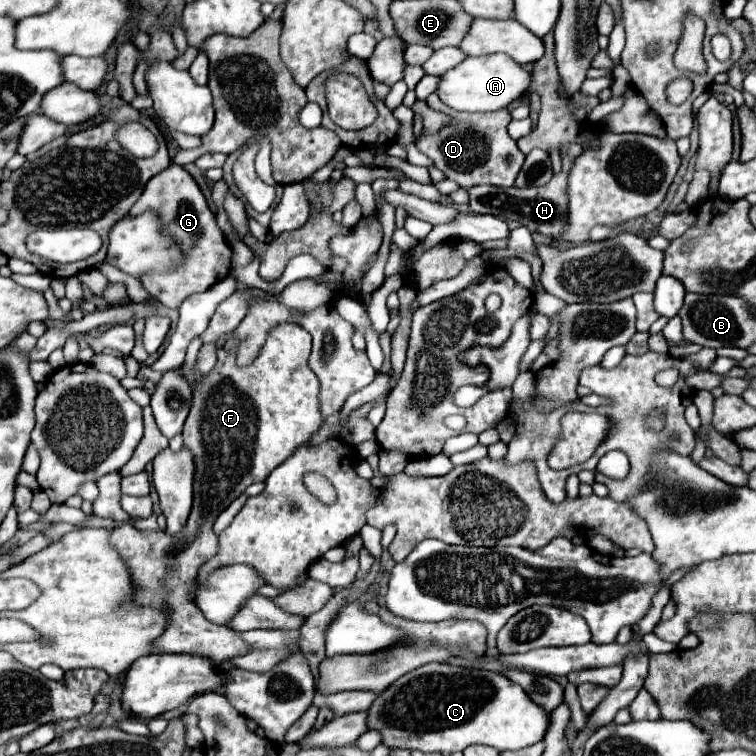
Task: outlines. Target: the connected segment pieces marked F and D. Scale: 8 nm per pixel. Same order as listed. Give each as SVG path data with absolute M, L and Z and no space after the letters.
M292 323L274 327L260 355L248 367L236 365L234 335L222 335L216 347L220 347L220 359L216 363L216 369L210 375L206 375L200 385L194 385L192 409L184 423L184 445L194 453L194 459L196 459L194 505L186 521L186 527L178 535L166 535L166 531L140 531L132 527L130 523L120 523L114 527L110 535L110 543L126 559L130 573L134 575L132 579L134 579L134 585L138 587L134 601L140 605L152 605L152 607L164 605L172 615L174 625L170 625L166 633L154 643L154 653L178 653L178 651L194 653L194 655L206 655L214 659L216 663L222 663L222 661L230 661L232 657L246 655L250 647L244 643L240 633L234 631L232 627L210 623L202 615L202 611L198 611L198 607L190 601L190 595L188 595L198 567L218 551L218 537L214 535L212 525L216 517L236 497L240 497L248 485L256 481L264 481L270 475L270 471L278 467L280 463L284 463L298 445L306 443L322 427L322 417L318 407L320 383L316 375L312 373L312 369L308 367L310 335L302 327Z
M436 93L428 97L428 105L440 113L450 115L456 123L446 127L434 135L420 135L416 147L428 155L434 165L448 175L448 179L456 181L460 187L474 187L474 185L494 185L494 187L512 187L514 179L524 163L524 153L516 147L516 141L508 135L506 127L510 123L510 113L506 109L494 113L460 113L446 107Z

